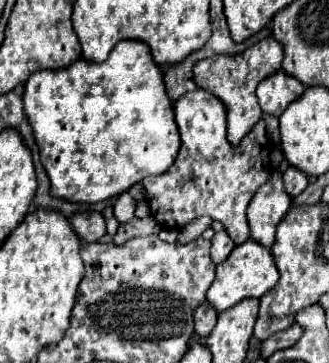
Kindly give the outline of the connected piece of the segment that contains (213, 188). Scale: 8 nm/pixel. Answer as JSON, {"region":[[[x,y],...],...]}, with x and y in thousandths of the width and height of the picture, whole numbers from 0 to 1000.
{"region":[[[602,240],[553,262],[553,273],[529,284],[529,311],[553,377],[547,421],[505,477],[432,499],[468,603],[486,625],[535,631],[632,592],[681,620],[681,636],[717,675],[742,669],[760,653],[748,603],[754,559],[827,471],[815,433],[821,388],[802,328],[790,328],[723,399],[705,399],[687,377],[687,295],[644,251]]]}

